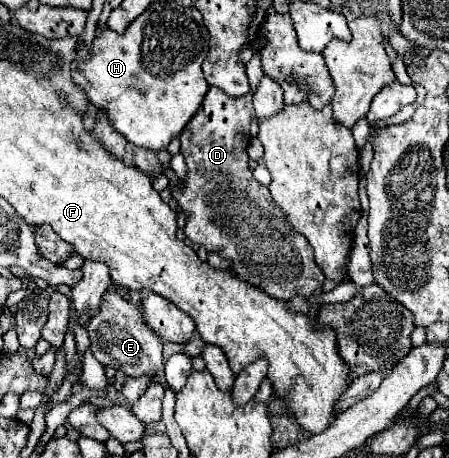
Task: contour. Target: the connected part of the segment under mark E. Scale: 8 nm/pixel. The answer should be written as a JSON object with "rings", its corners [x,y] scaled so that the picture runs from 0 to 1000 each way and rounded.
{"rings":[[[243,618],[243,627],[234,631],[220,683],[198,699],[194,723],[203,740],[203,771],[225,797],[247,797],[256,806],[269,806],[287,823],[341,810],[350,819],[345,832],[354,832],[363,806],[363,771],[359,771],[363,745],[323,710],[314,679],[265,644],[261,622]]]}

